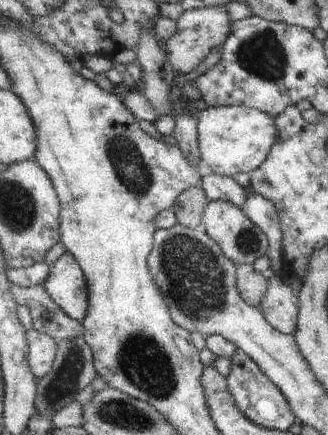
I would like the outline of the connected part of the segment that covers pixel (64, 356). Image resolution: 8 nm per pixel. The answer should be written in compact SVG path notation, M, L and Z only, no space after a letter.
M82 333L72 338L61 339L58 343L59 349L52 370L37 381L35 407L37 412L50 417L54 416L56 412L62 410L66 405L72 404L76 400L78 391L84 390L90 384L92 385L99 376L95 369L92 347Z

